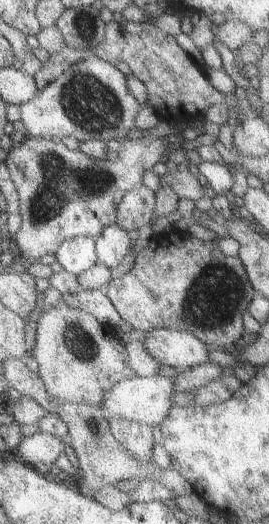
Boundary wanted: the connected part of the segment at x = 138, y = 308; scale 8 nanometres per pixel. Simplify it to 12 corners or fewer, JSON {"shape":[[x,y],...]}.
{"shape":[[152,233],[104,292],[122,322],[240,342],[253,289],[215,240]]}

